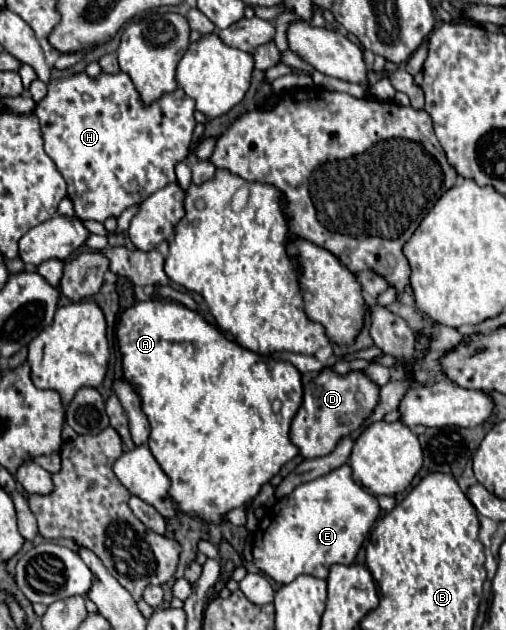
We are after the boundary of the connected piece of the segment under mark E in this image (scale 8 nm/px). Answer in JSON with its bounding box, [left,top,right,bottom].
[253,464,381,584]

